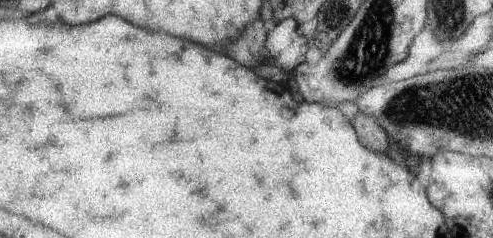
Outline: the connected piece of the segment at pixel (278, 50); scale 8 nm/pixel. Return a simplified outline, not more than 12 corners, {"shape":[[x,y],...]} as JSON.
{"shape":[[292,17],[272,23],[263,46],[287,72],[310,46]]}

